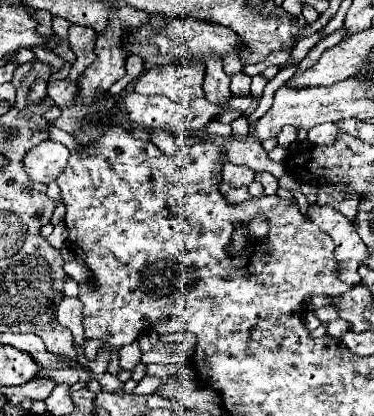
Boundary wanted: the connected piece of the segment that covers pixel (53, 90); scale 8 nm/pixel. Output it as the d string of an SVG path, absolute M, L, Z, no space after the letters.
M63 79L60 82L49 82L47 84L47 94L58 104L60 108L64 106L74 106L74 98L78 94L78 86Z

